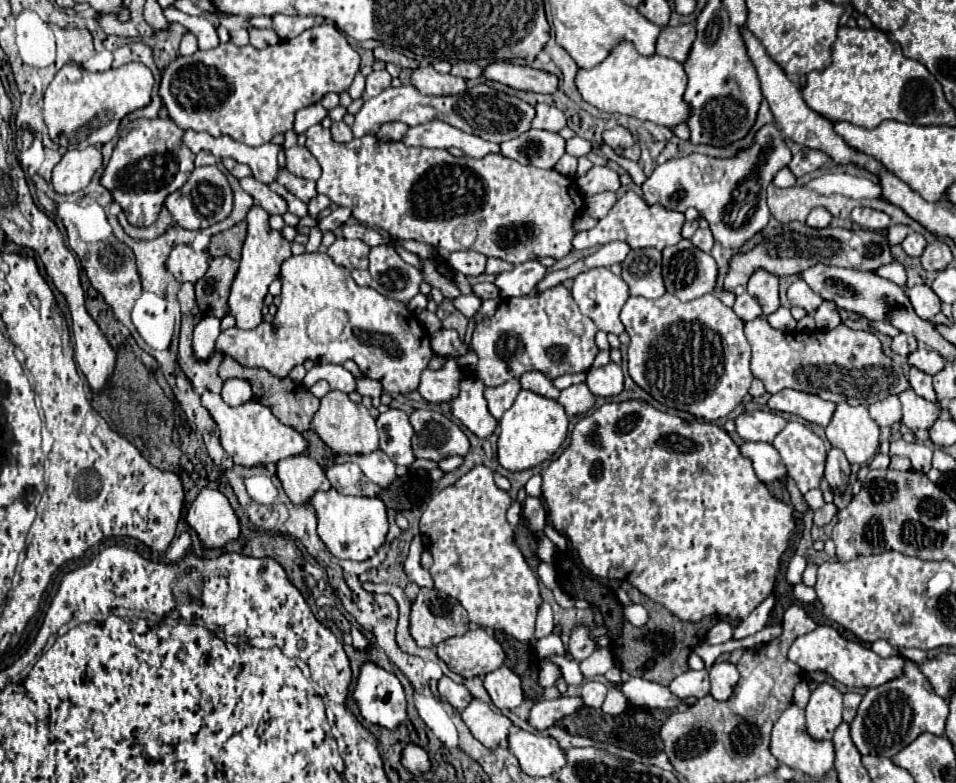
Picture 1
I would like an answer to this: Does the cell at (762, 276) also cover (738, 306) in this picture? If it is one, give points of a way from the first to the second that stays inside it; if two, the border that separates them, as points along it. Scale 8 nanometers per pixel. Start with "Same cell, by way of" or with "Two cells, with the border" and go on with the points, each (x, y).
Two cells, with the border (746, 292), (749, 293), (751, 297), (754, 297), (759, 302), (760, 308), (763, 310), (764, 316)

